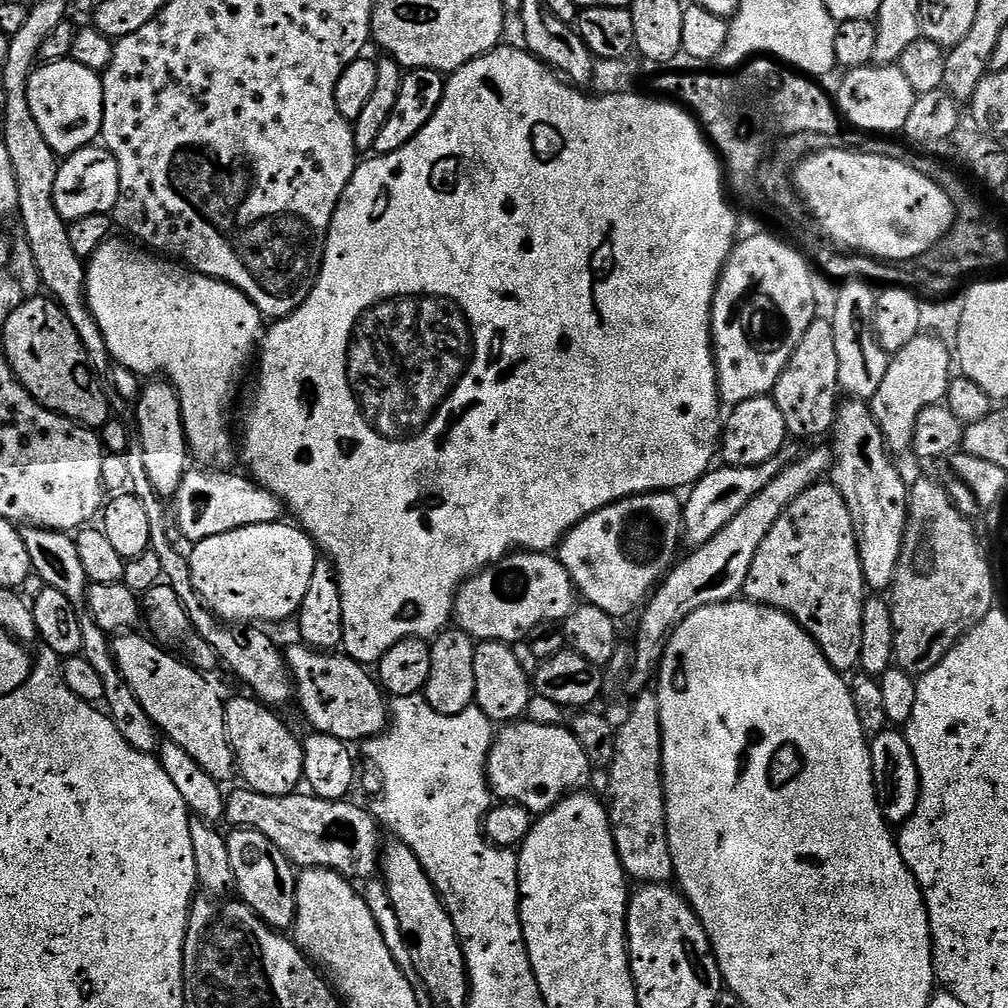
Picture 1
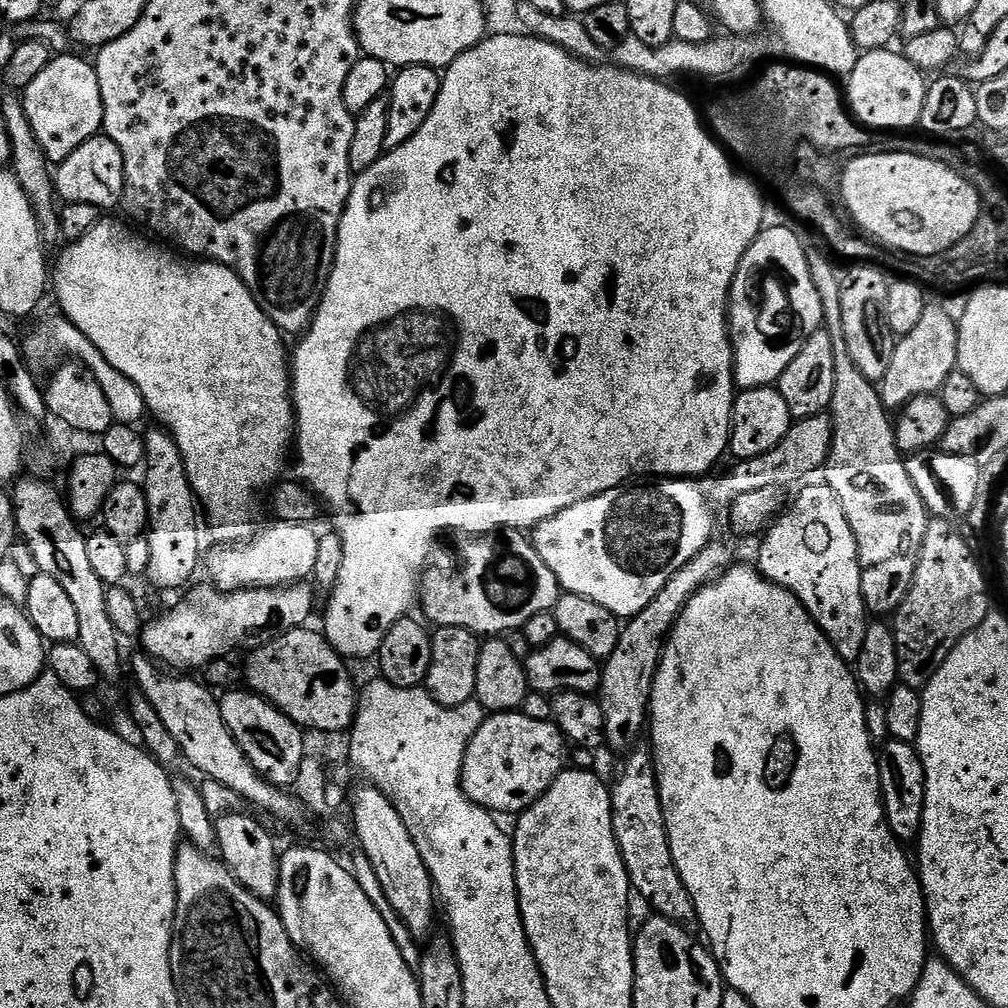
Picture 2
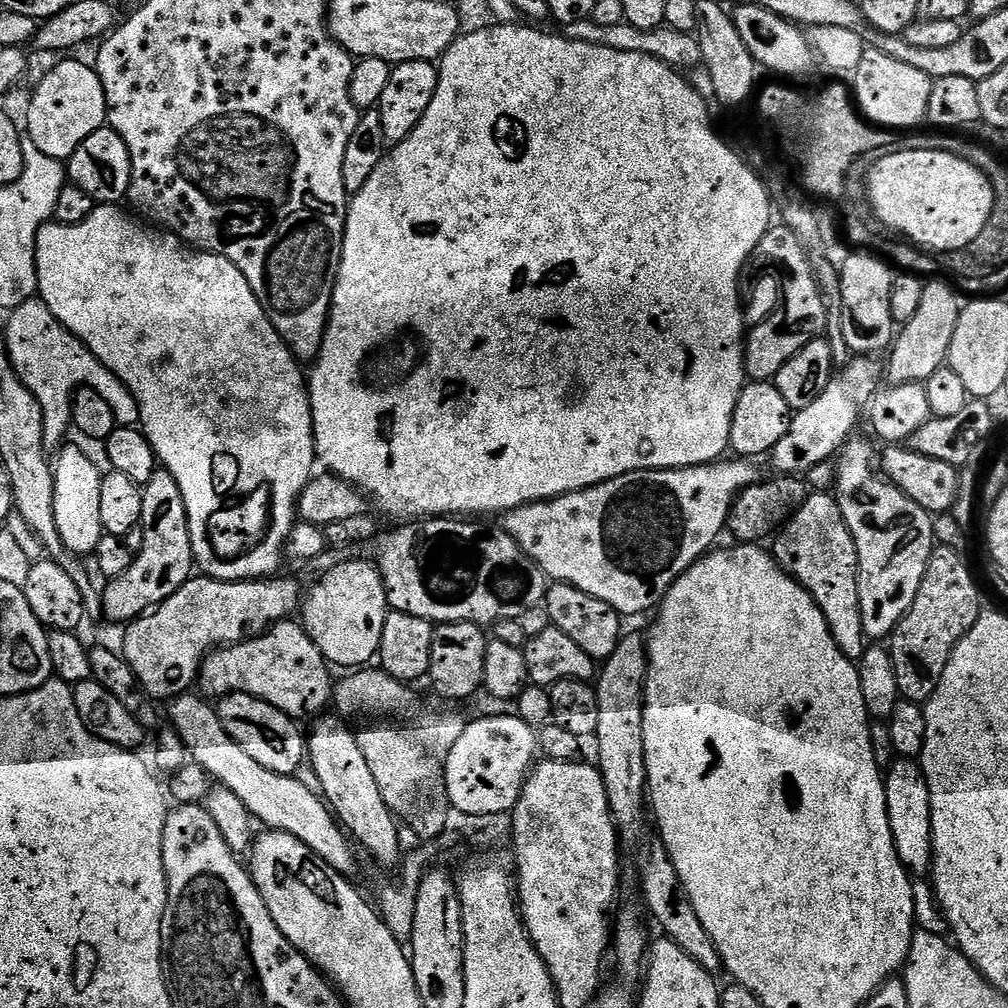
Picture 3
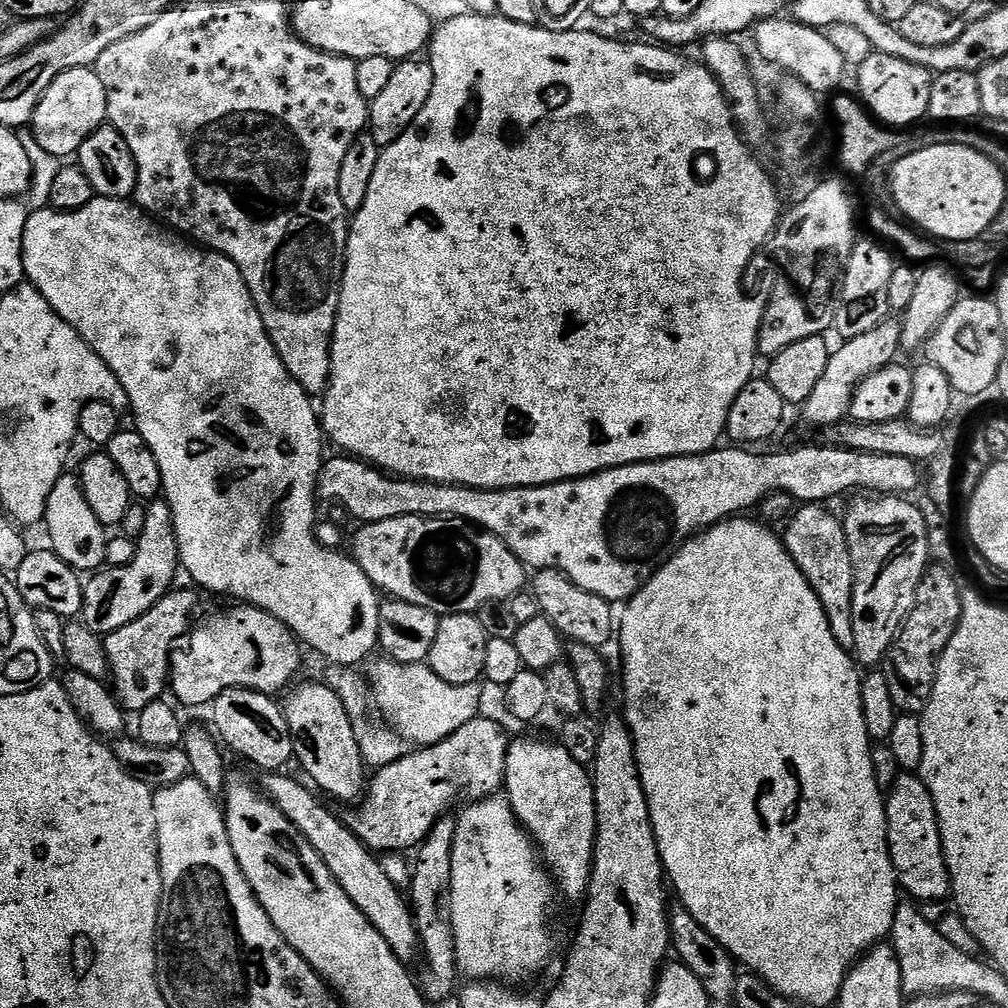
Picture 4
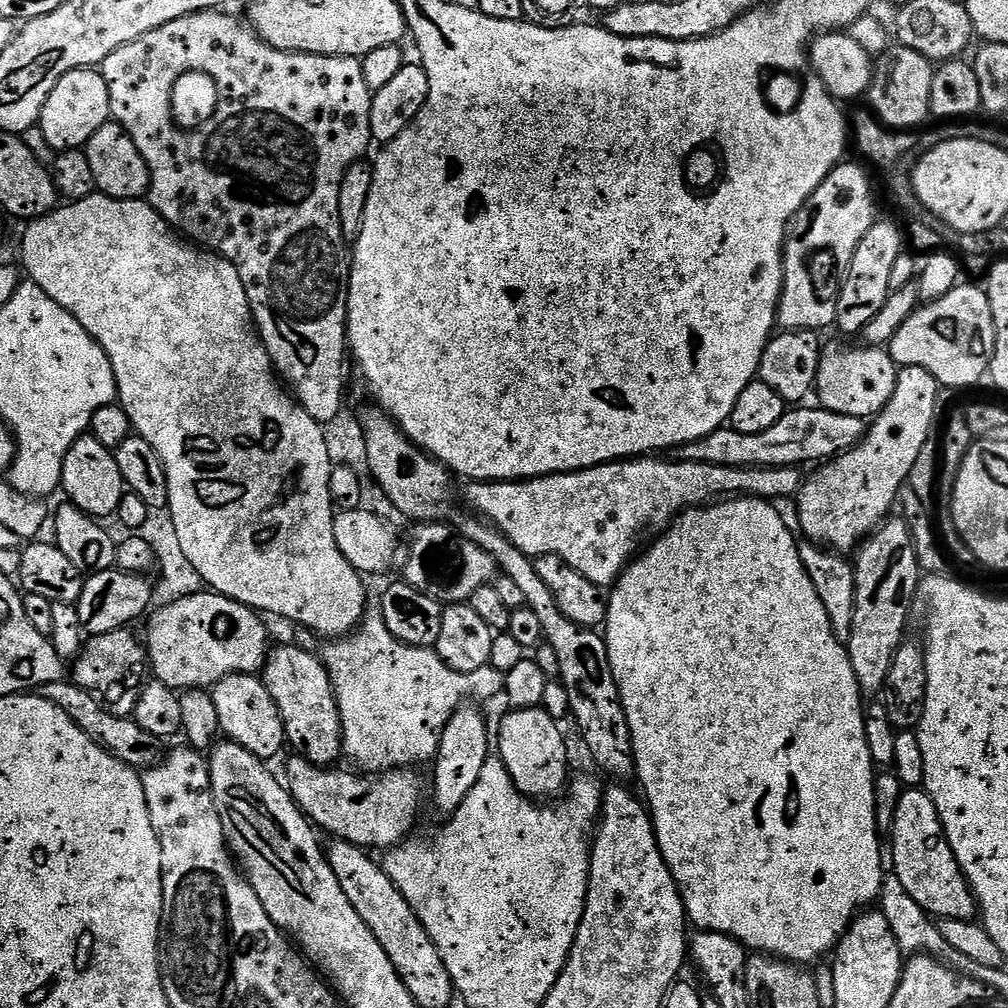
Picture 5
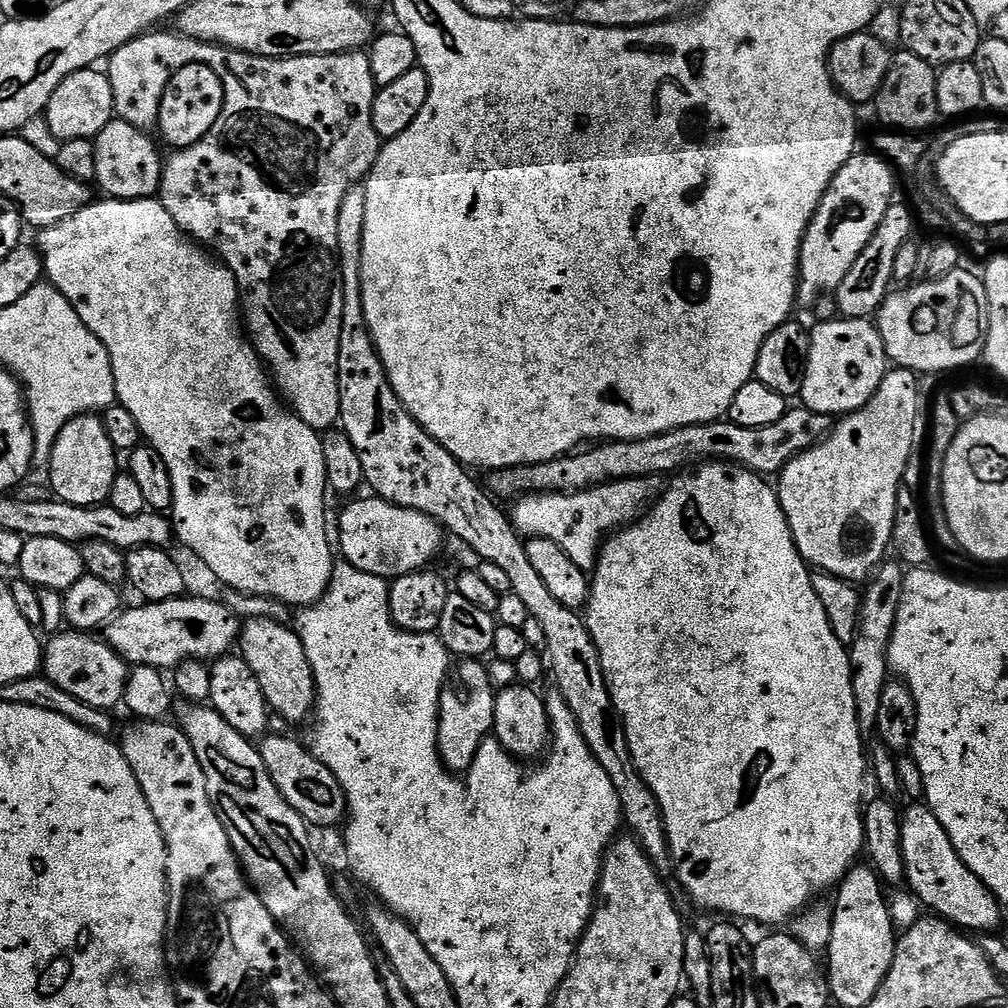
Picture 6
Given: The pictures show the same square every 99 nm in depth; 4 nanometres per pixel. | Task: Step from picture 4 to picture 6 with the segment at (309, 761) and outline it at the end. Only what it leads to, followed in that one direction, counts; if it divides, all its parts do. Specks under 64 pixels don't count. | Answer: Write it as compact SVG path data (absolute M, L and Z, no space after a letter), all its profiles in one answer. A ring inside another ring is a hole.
M266 617L245 619L240 629L238 641L239 655L243 656L246 666L258 678L262 694L269 709L292 724L300 724L311 717L316 703L316 683L306 650L298 638L295 627L279 624Z

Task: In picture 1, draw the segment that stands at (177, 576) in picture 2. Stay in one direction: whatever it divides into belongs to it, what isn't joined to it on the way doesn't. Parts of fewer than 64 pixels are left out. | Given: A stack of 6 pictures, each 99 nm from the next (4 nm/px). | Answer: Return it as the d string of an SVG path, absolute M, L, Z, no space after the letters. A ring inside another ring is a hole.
M156 378L141 387L134 407L140 460L144 463L145 474L148 475L147 487L161 498L175 497L178 486L182 486L185 472L190 468L190 449L184 429L180 396L171 382L164 378Z

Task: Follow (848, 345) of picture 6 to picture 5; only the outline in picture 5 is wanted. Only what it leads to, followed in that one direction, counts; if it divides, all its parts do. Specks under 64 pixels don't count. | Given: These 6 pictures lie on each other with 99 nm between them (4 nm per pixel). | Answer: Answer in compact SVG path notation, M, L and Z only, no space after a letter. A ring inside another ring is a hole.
M859 347L825 351L820 357L814 392L817 397L820 395L819 403L831 412L875 418L894 394L898 365L893 362L891 351L883 347Z

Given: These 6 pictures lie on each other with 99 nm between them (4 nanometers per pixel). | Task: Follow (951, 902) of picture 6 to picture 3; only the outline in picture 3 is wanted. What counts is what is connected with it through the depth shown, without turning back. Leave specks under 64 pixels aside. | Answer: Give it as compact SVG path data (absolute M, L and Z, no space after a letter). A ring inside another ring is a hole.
M912 758L893 759L884 776L886 810L890 818L890 834L902 866L913 878L927 877L932 866L932 811L930 790L924 769Z

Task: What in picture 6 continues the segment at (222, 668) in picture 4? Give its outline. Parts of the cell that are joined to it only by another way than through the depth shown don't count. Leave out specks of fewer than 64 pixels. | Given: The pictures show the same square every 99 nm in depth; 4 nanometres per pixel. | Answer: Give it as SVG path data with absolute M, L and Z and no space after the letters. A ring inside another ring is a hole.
M181 598L137 605L137 608L125 607L102 629L109 647L129 665L175 670L184 660L215 662L237 647L242 620L220 600Z

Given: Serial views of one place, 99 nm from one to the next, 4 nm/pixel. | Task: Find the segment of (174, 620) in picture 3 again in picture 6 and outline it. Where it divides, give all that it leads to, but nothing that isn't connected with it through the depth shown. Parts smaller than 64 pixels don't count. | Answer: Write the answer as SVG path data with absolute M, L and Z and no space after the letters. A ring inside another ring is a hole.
M61 630L47 639L48 645L42 655L42 675L47 680L95 709L110 712L114 706L121 705L130 668L107 641L75 630Z

